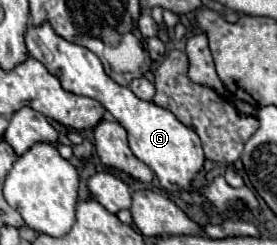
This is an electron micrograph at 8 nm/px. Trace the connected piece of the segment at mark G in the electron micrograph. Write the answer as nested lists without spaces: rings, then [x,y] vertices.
[[[43,23],[39,27],[29,27],[25,41],[27,41],[29,55],[41,61],[61,81],[63,89],[75,95],[97,99],[125,127],[133,155],[153,169],[163,189],[167,189],[169,193],[191,191],[193,179],[205,165],[201,139],[191,127],[177,121],[177,117],[171,111],[155,105],[153,101],[143,101],[135,97],[129,87],[117,85],[103,71],[103,65],[93,51],[87,51],[85,47],[59,39],[59,35],[55,35],[49,23]]]

